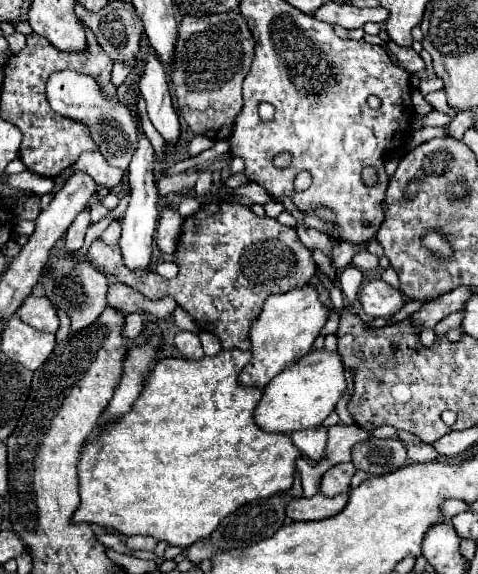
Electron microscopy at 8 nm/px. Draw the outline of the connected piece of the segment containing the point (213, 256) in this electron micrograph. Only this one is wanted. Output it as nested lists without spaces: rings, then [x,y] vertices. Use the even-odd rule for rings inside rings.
[[[212,201],[190,215],[176,243],[176,263],[180,273],[176,279],[164,279],[154,271],[128,271],[124,267],[120,245],[108,247],[96,239],[88,251],[92,263],[118,281],[134,287],[148,299],[174,297],[176,303],[190,313],[200,331],[214,333],[222,349],[250,349],[250,323],[262,311],[264,299],[272,293],[286,293],[304,287],[316,273],[312,251],[306,249],[296,229],[280,225],[276,219],[258,217],[252,209],[228,201]]]

